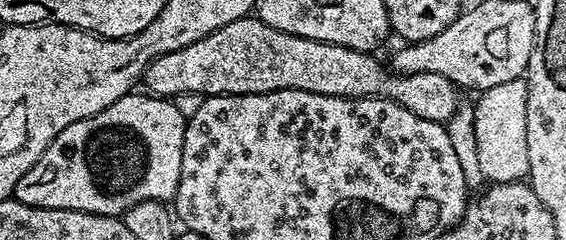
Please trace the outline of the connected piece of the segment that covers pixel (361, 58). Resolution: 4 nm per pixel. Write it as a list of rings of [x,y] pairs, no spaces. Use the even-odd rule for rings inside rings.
[[[249,16],[234,20],[234,24],[226,24],[226,28],[218,28],[210,36],[202,36],[194,44],[182,48],[178,52],[166,52],[166,56],[158,56],[154,64],[146,68],[142,79],[147,93],[153,96],[175,100],[182,92],[198,92],[205,96],[213,94],[265,94],[275,90],[301,90],[314,92],[322,96],[338,96],[339,98],[385,98],[391,102],[402,104],[414,116],[422,116],[422,120],[448,123],[454,116],[456,107],[461,105],[458,87],[446,76],[438,76],[438,72],[414,72],[398,74],[371,53],[355,50],[349,46],[339,46],[318,40],[306,40],[302,36],[294,36],[290,32],[282,32],[278,28],[270,28],[260,18]]]

